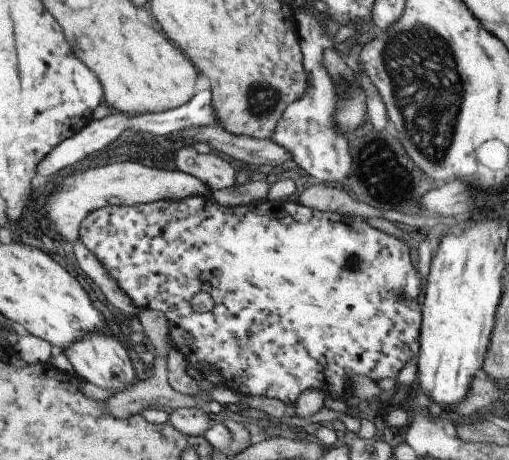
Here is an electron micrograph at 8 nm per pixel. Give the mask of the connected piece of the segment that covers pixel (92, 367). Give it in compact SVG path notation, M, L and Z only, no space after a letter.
M86 334L84 338L76 340L61 353L70 362L76 374L86 382L92 382L94 386L110 390L115 394L126 386L130 387L136 378L128 354L124 351L124 344L122 339L117 340L112 334Z

